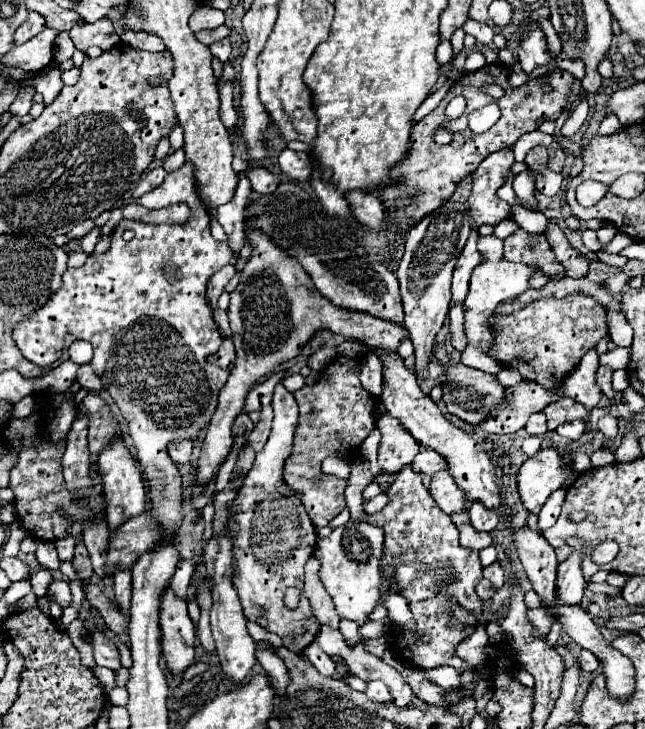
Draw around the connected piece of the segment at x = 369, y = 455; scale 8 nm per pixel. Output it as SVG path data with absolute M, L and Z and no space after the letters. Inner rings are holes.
M376 428L362 443L361 454L368 459L371 467L371 472L374 477L381 475L381 469L378 468L378 446L381 439L381 433Z

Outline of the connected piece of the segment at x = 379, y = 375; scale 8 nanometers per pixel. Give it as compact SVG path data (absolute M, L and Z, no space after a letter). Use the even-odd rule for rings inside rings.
M373 351L367 353L367 357L363 361L363 367L361 367L361 373L359 373L359 379L361 379L361 385L373 397L381 395L381 389L383 389L383 365L381 365L379 357Z

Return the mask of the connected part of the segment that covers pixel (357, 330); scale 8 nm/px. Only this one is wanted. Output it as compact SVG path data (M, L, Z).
M249 227L245 233L253 247L253 253L241 271L241 281L237 289L231 293L231 305L227 311L231 331L235 333L233 343L237 351L237 363L231 371L229 381L219 393L217 411L203 439L201 455L197 461L197 481L203 483L201 487L205 487L213 479L215 471L221 467L233 447L231 425L233 419L241 413L249 389L261 377L269 375L277 365L301 355L303 347L317 331L327 329L347 339L359 339L369 347L385 347L389 351L397 351L399 343L409 337L403 325L381 321L367 313L347 311L333 305L315 289L311 277L297 259L291 259L291 255L287 255L277 243L273 243L267 235L261 235L261 231Z

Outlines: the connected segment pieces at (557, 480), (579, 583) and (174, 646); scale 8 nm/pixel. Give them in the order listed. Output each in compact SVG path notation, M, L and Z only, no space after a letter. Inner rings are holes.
M553 447L529 457L517 473L517 489L525 509L539 515L547 497L561 487L567 473L569 467L561 467L561 455Z
M577 537L567 539L567 545L571 545L575 551L573 555L559 563L557 567L557 591L559 591L559 603L567 603L567 605L579 605L585 593L585 579L581 573L581 549L583 543Z
M167 587L167 595L163 595L163 603L159 605L159 627L167 667L181 677L193 663L195 625L187 615L187 601L177 597L171 587Z

